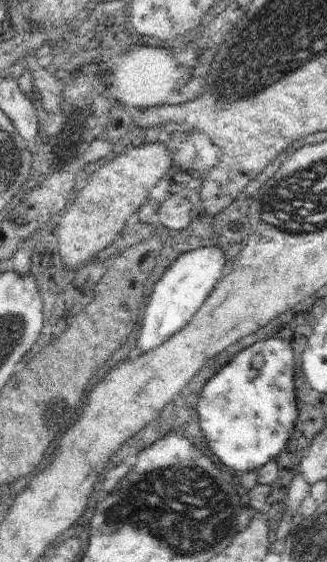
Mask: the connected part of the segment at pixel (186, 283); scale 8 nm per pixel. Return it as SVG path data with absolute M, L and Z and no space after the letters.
M217 246L185 252L171 263L154 284L153 292L143 312L143 325L137 339L137 346L141 346L141 354L157 348L159 344L163 344L165 340L189 324L193 314L197 313L199 306L215 288L217 278L221 276L223 264L225 264L225 254Z

